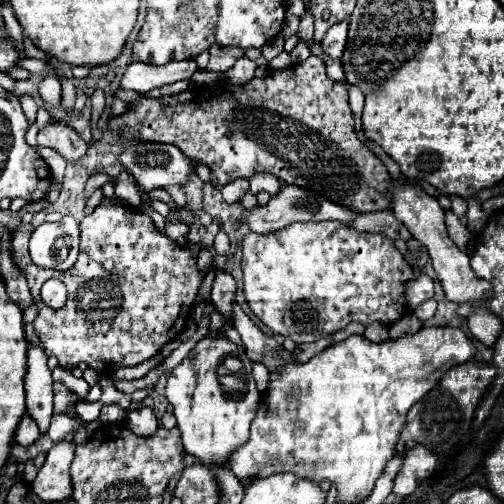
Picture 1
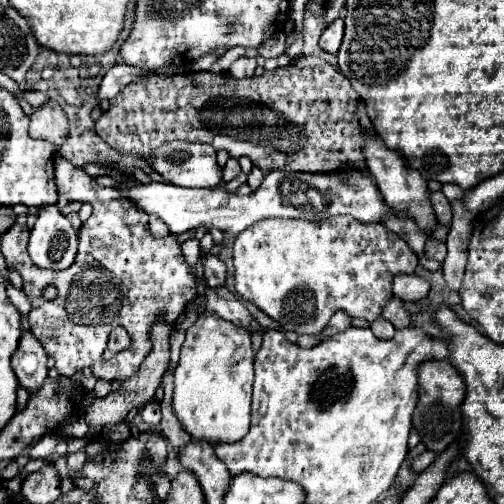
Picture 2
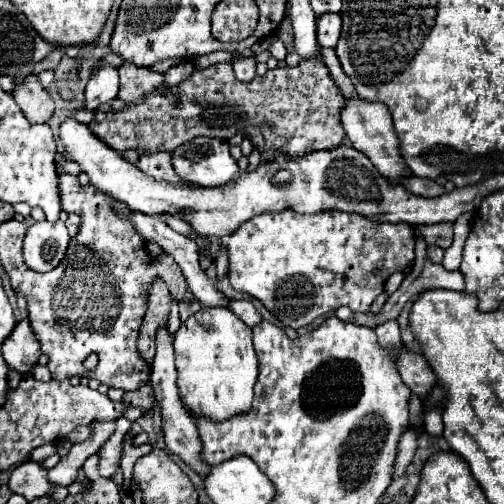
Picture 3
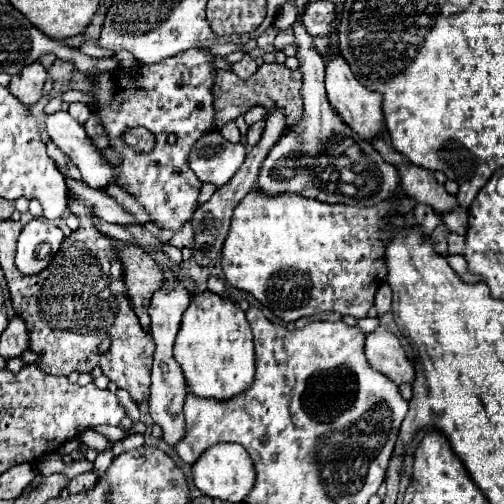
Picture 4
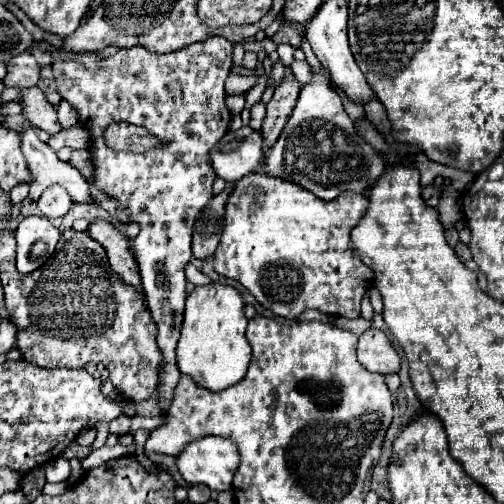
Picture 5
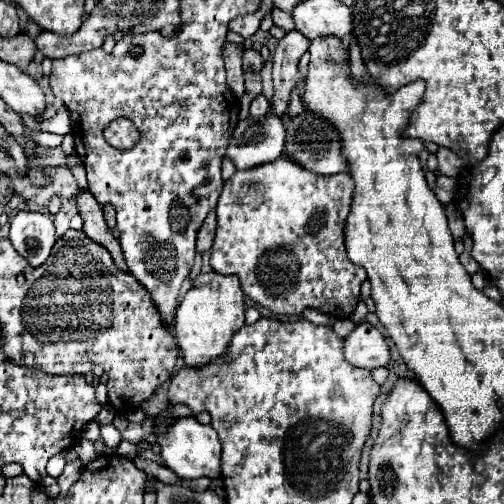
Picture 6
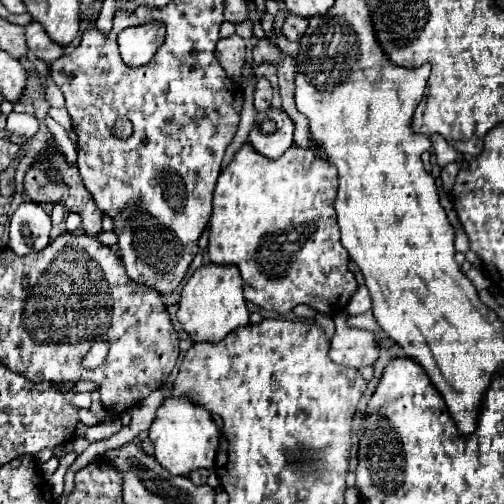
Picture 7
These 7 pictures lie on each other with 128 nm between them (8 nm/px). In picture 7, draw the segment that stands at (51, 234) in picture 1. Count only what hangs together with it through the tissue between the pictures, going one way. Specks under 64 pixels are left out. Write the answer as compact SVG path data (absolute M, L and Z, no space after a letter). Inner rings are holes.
M22 202L10 218L8 246L18 256L42 250L50 242L50 216L36 202Z

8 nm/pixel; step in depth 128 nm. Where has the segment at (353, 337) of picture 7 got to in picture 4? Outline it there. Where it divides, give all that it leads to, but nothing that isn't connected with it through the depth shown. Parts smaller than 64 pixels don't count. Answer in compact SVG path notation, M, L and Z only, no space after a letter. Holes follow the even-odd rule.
M376 328L372 334L368 334L364 354L374 370L392 378L396 384L414 380L414 366L392 332Z

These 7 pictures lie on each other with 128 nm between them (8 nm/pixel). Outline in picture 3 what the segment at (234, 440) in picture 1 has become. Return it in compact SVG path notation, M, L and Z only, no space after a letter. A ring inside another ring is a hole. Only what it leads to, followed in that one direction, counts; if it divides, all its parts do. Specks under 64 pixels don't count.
M200 308L194 316L180 324L174 334L174 352L178 368L178 388L184 400L184 406L194 416L208 416L214 420L226 420L228 416L248 412L252 406L254 384L258 380L258 360L252 348L252 330L228 308Z

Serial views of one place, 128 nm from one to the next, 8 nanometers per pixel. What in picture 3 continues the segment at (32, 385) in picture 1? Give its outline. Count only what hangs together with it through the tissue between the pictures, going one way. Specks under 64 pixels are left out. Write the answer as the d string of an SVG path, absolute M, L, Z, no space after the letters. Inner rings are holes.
M24 296L18 298L18 308L20 308L22 320L16 324L12 334L4 340L2 354L4 354L4 360L10 368L18 370L20 374L30 374L32 366L38 362L40 346L38 346L38 340L30 328L30 322L28 322Z

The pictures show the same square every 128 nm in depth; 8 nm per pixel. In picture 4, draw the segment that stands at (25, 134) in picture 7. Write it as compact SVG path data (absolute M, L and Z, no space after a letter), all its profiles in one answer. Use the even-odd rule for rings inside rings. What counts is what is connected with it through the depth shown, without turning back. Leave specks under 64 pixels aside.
M72 102L72 104L68 106L68 114L70 114L74 120L78 120L80 124L84 124L84 122L88 120L88 116L90 116L90 108L88 108L86 104L82 104L82 102Z

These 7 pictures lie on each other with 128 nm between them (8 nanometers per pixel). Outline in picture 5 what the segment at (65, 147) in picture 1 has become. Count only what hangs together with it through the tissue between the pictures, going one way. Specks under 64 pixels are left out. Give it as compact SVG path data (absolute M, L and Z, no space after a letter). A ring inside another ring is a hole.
M30 50L12 56L12 60L6 64L6 76L4 76L4 84L6 86L36 86L38 82L38 74L40 74L40 66L36 62L36 58L32 56Z

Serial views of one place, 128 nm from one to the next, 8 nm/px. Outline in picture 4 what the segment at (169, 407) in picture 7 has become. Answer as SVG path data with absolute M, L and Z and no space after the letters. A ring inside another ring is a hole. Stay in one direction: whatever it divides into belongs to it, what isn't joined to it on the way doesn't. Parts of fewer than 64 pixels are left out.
M228 442L214 444L206 452L202 452L202 456L190 466L190 472L196 488L202 494L228 502L242 502L254 482L254 468L248 452L240 444L228 444Z

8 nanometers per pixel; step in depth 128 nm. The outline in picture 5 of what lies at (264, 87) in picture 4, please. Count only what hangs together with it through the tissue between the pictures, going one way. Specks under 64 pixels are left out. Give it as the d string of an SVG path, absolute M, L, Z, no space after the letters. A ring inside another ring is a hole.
M278 61L273 63L270 78L267 80L266 85L272 85L273 87L288 74L288 70L282 68L282 62ZM232 72L226 80L226 94L246 94L257 83L257 75L240 75Z

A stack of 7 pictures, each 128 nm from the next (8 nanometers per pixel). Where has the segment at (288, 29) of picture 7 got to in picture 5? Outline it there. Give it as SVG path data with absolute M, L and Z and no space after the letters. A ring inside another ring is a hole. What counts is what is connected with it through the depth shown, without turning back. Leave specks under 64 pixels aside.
M278 44L278 56L280 56L280 62L286 66L286 68L290 68L290 64L294 62L294 46L290 46L290 44ZM290 74L288 78L284 78L280 84L276 84L274 96L272 100L266 104L266 118L262 124L264 130L264 140L268 140L268 148L272 148L272 144L276 144L282 128L286 126L294 104L298 100L302 84L296 80L294 74Z

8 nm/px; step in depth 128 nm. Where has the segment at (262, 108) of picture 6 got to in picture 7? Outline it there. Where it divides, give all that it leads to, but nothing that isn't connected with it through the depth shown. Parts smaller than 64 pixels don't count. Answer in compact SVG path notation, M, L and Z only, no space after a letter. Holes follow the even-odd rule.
M260 76L256 78L256 84L254 84L254 108L258 112L268 110L270 102L272 102L272 84L268 82L268 78Z

